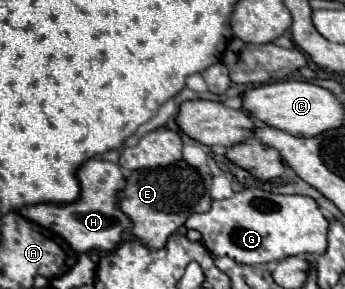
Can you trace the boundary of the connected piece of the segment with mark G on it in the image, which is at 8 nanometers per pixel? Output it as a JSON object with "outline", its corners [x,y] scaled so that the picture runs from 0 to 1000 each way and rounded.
{"outline":[[[713,651],[672,685],[620,692],[603,734],[539,761],[539,789],[586,810],[586,844],[620,886],[661,886],[696,913],[777,913],[829,886],[939,879],[951,824],[951,754],[899,678],[817,678],[759,651]]]}

